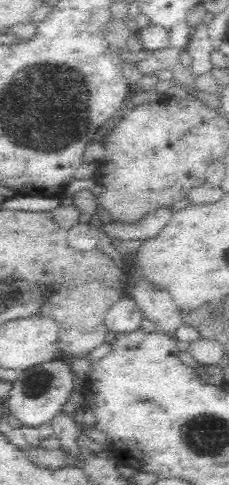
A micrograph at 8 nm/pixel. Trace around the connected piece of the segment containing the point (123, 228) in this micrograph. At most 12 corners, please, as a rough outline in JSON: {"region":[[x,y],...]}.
{"region":[[172,205],[130,224],[99,223],[114,242],[155,237],[173,215]]}

